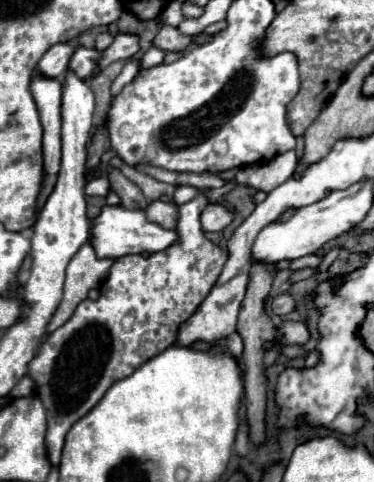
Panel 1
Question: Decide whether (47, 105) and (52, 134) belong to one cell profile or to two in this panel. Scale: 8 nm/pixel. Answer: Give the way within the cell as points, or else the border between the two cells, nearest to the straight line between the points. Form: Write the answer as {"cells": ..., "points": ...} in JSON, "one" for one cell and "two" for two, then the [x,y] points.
{"cells":"one","points":[[53,120]]}

